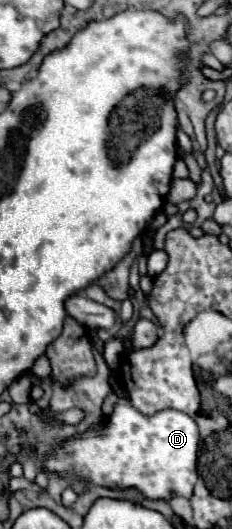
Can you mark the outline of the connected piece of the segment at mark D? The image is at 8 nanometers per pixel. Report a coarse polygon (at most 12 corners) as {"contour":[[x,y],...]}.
{"contour":[[118,402],[42,468],[148,498],[190,498],[196,422]]}

